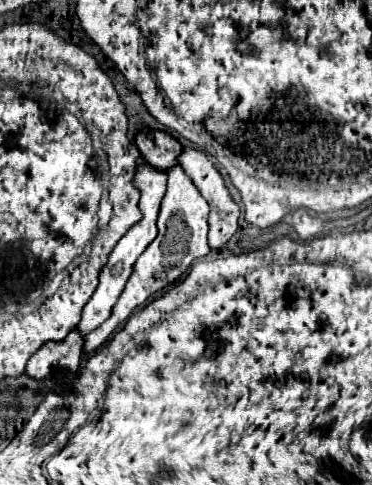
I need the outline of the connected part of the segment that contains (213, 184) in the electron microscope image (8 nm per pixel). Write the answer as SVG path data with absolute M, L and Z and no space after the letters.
M184 146L182 154L178 156L178 164L186 170L186 174L192 178L192 182L198 186L198 190L202 192L202 196L208 200L210 204L210 232L208 232L208 244L210 248L220 248L224 246L232 236L234 232L238 230L238 216L240 216L240 206L232 200L230 196L230 190L222 178L222 174L214 168L214 164L206 158L204 152L198 152L198 150L192 150L188 146Z

